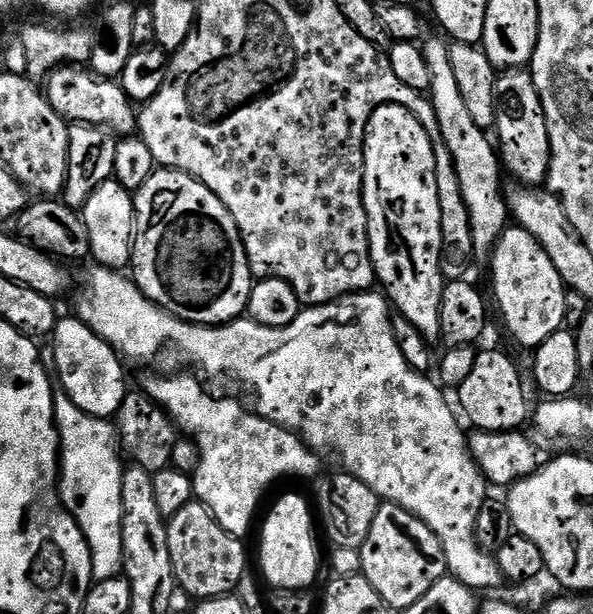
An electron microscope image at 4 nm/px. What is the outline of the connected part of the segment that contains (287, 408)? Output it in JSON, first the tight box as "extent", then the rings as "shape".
{"extent":[75,267,503,591],"shape":[[[93,267],[93,270],[86,275],[81,290],[77,293],[75,316],[78,321],[91,327],[91,331],[95,331],[95,335],[99,335],[110,347],[116,349],[122,358],[128,359],[130,357],[131,360],[138,361],[141,365],[154,365],[157,368],[154,370],[157,371],[177,371],[182,367],[189,367],[185,365],[194,365],[195,368],[202,369],[202,371],[197,371],[204,374],[206,378],[208,378],[207,376],[225,376],[227,380],[234,381],[249,396],[250,402],[248,401],[248,404],[253,412],[279,427],[296,433],[310,449],[318,454],[334,453],[345,464],[342,465],[344,472],[358,477],[363,483],[367,483],[367,487],[371,487],[371,491],[375,491],[382,502],[403,507],[407,511],[411,511],[411,515],[423,519],[423,523],[427,523],[427,527],[431,527],[431,531],[435,531],[439,543],[443,543],[448,572],[458,581],[462,581],[468,589],[482,591],[481,589],[497,589],[503,585],[496,556],[492,552],[482,549],[475,535],[475,519],[479,519],[479,507],[483,507],[483,499],[487,495],[485,474],[482,473],[477,465],[477,460],[474,459],[473,453],[469,450],[466,430],[461,430],[462,422],[455,409],[455,414],[453,414],[448,399],[444,397],[446,394],[443,392],[442,386],[436,380],[433,380],[434,382],[428,381],[430,378],[426,374],[416,373],[407,363],[407,359],[403,359],[403,351],[399,351],[399,343],[395,339],[395,331],[393,330],[394,314],[391,312],[391,302],[384,292],[348,293],[345,297],[340,297],[337,301],[331,301],[327,305],[311,305],[302,308],[301,314],[287,327],[267,327],[252,319],[228,321],[225,325],[192,325],[190,321],[181,321],[177,317],[171,316],[166,309],[159,308],[154,301],[148,301],[142,295],[141,290],[137,288],[137,283],[132,276],[115,269]]]}

